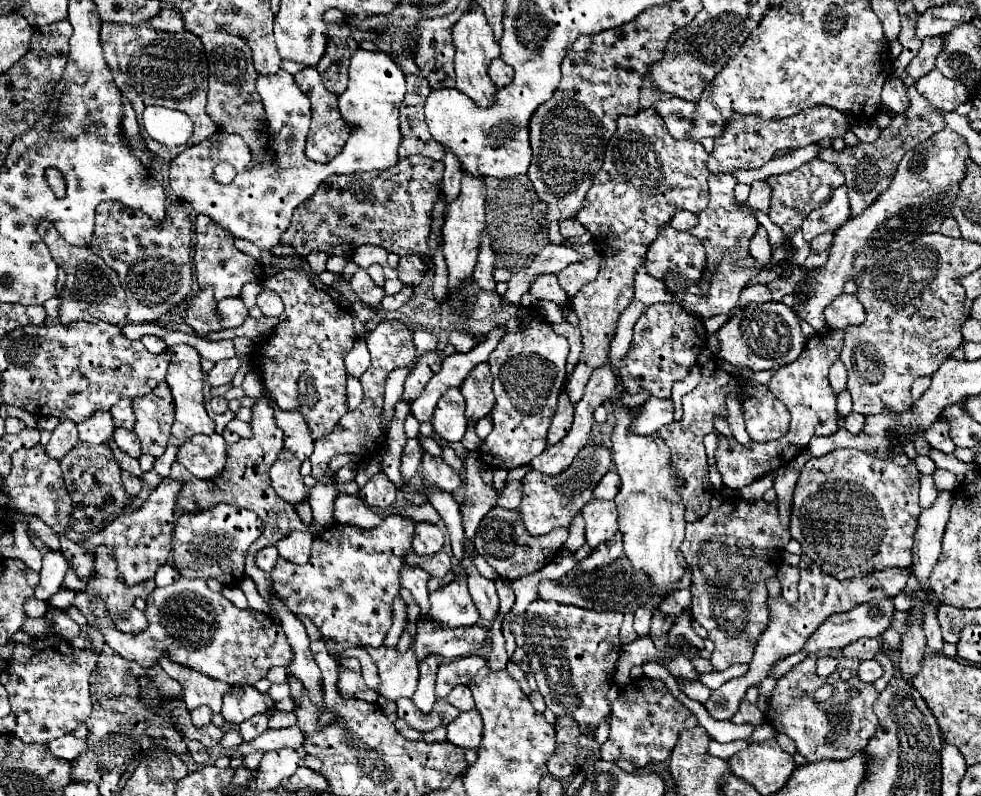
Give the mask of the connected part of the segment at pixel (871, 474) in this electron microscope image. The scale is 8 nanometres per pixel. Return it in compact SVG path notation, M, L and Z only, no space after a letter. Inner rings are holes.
M892 447L890 459L878 459L858 449L834 449L824 457L810 459L796 483L790 535L802 545L804 555L808 555L816 565L836 579L852 579L856 575L874 573L880 569L904 569L912 565L912 543L918 527L918 469L904 455L902 447Z

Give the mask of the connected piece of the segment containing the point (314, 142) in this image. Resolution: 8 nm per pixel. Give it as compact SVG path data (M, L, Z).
M306 67L306 69L302 69L300 73L294 75L294 79L296 79L298 87L300 87L300 89L310 97L310 101L312 101L312 127L310 127L310 133L308 133L308 139L306 139L306 149L304 149L304 153L308 153L308 159L312 159L314 163L328 163L328 161L332 161L332 159L342 151L342 147L344 147L344 143L346 143L346 139L348 139L348 135L350 135L348 125L340 119L340 113L338 113L338 109L336 109L336 101L338 101L338 99L336 99L336 95L332 95L332 93L324 87L324 83L322 83L322 79L320 79L316 67Z

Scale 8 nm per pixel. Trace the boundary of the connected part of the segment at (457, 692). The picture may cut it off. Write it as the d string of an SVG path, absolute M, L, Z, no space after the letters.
M458 685L452 689L452 693L448 695L448 703L454 705L458 711L472 711L474 709L474 699L470 693L468 685Z

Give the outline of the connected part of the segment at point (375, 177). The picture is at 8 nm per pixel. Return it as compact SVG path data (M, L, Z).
M412 155L400 159L388 171L332 175L294 211L292 223L280 243L290 245L298 259L306 259L312 251L350 255L360 245L378 245L398 257L420 255L424 263L432 265L426 257L428 223L432 223L432 207L440 195L442 173L442 161Z

